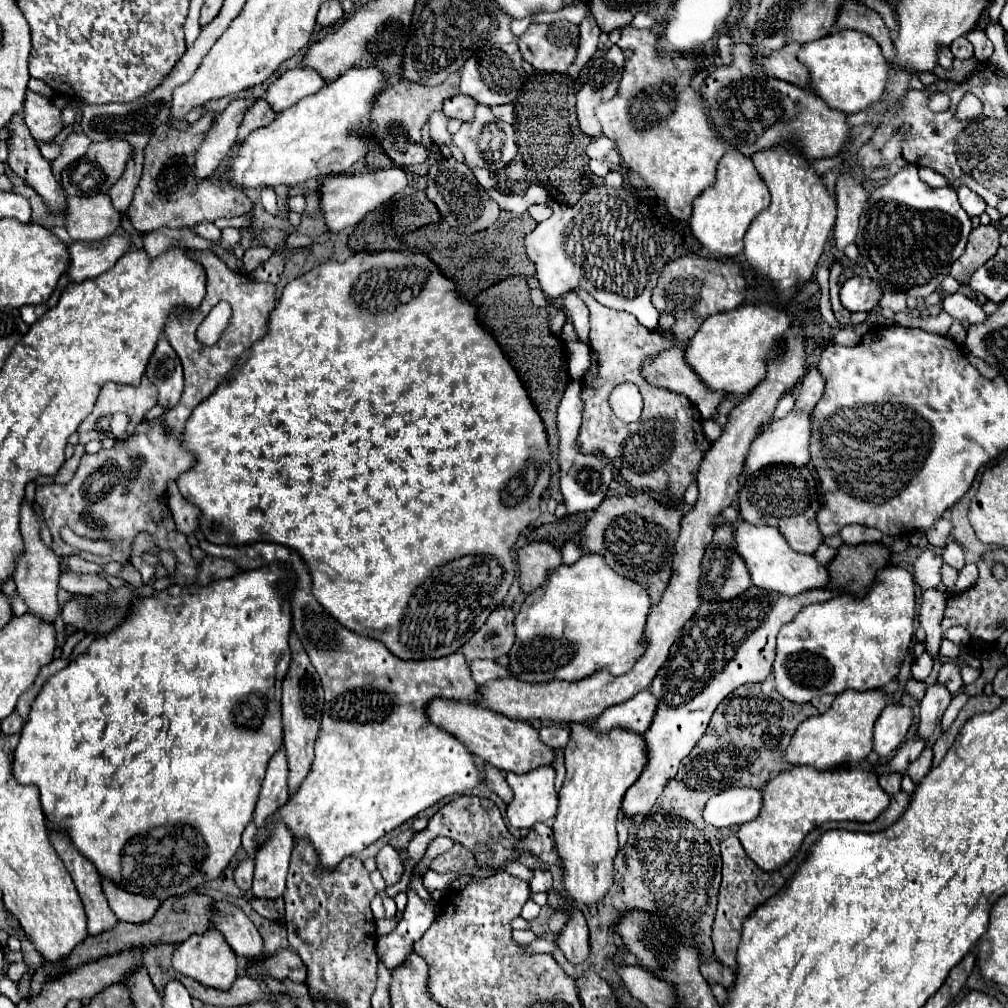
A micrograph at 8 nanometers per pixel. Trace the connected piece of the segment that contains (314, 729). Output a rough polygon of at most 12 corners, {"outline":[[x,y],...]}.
{"outline":[[296,632],[282,684],[288,794],[312,766],[324,690]]}

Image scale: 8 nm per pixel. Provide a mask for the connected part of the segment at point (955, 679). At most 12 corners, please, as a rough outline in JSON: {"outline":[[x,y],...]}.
{"outline":[[942,664],[936,682],[956,696],[962,688],[958,666]]}

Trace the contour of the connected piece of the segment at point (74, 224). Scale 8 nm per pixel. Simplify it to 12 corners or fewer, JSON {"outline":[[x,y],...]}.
{"outline":[[108,194],[68,196],[72,240],[102,240],[120,226]]}

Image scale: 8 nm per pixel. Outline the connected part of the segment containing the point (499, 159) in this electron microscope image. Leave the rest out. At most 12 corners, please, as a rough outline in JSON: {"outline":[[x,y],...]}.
{"outline":[[476,106],[452,136],[468,166],[502,170],[516,156],[514,128]]}

